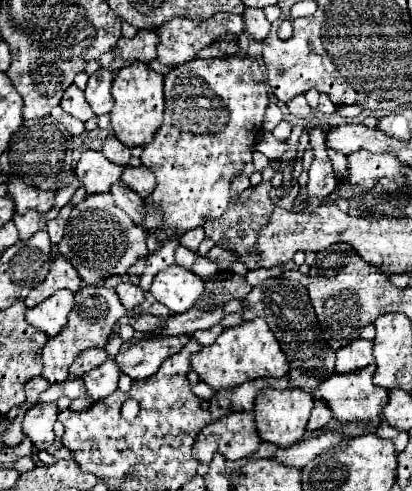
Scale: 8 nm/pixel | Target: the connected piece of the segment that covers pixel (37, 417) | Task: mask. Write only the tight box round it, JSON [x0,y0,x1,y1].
[22,402,56,450]

